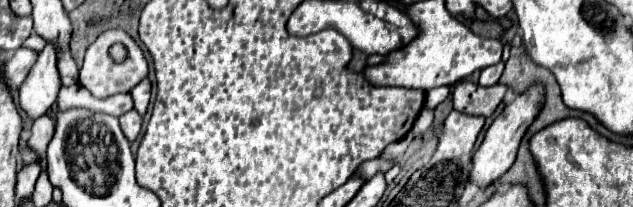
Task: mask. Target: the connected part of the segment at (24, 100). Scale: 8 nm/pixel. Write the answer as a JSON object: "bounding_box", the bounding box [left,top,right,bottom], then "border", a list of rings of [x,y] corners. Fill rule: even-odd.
{"bounding_box":[20,44,60,118],"border":[[[46,44],[30,72],[32,74],[28,74],[28,78],[20,86],[20,106],[28,116],[38,118],[46,114],[48,108],[56,102],[60,90],[56,50],[52,44]]]}

